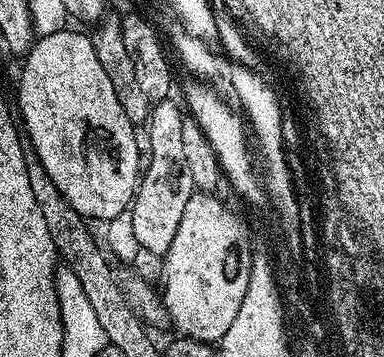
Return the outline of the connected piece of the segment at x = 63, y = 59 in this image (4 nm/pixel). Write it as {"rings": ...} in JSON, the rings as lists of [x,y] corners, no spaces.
{"rings":[[[67,27],[52,35],[38,37],[31,45],[29,53],[25,54],[23,60],[26,62],[22,65],[22,74],[18,77],[18,109],[22,112],[23,122],[21,121],[21,124],[24,126],[29,148],[33,149],[38,156],[38,161],[44,167],[44,171],[48,171],[48,179],[52,179],[52,183],[56,183],[56,191],[60,191],[60,195],[64,195],[64,199],[68,199],[68,203],[83,219],[107,223],[115,219],[116,215],[120,215],[121,212],[129,210],[134,200],[134,192],[138,190],[140,180],[138,137],[134,134],[137,133],[136,126],[128,119],[128,115],[124,115],[124,111],[120,107],[120,99],[116,99],[116,91],[112,87],[112,79],[108,79],[108,71],[104,71],[104,67],[100,67],[100,59],[96,59],[96,47],[93,40],[87,34],[85,37],[82,33],[73,33],[72,29]]]}

